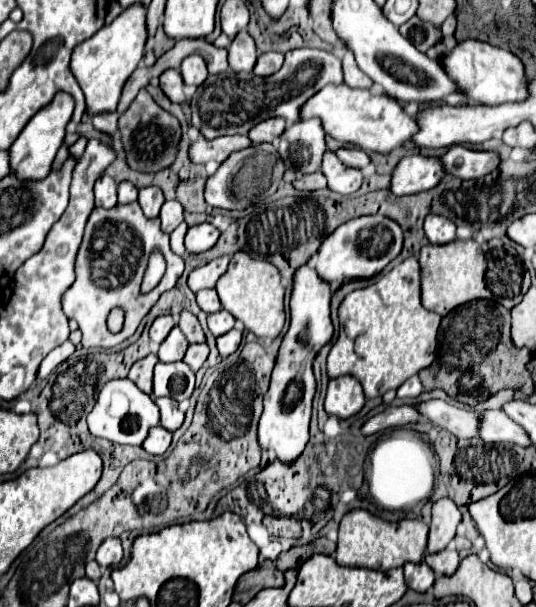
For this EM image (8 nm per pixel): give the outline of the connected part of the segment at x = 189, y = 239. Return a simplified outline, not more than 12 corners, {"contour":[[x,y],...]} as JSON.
{"contour":[[201,223],[185,233],[185,249],[203,253],[215,245],[219,231]]}

